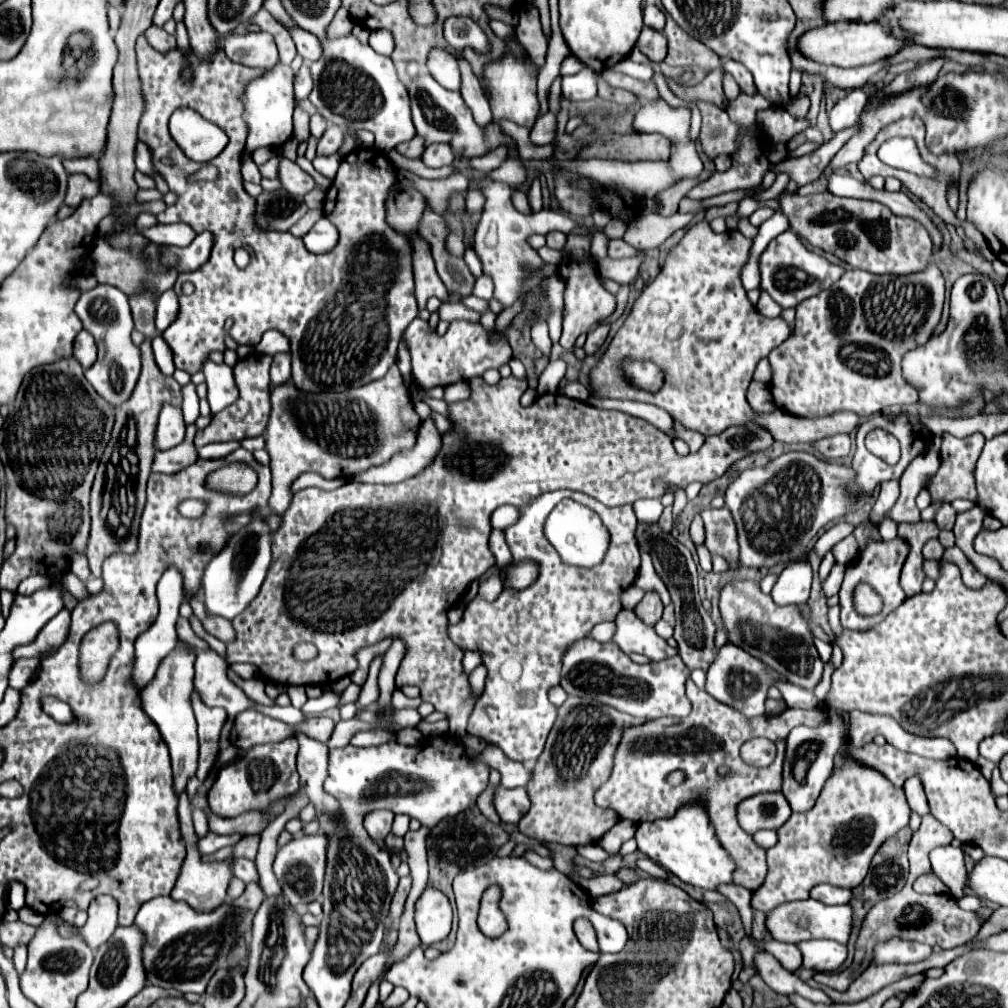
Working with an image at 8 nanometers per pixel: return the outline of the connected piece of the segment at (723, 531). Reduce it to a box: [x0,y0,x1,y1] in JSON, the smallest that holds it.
[702,507,738,571]

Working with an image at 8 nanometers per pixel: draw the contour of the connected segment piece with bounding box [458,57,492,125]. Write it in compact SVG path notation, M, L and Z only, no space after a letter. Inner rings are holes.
M458 57L458 65L460 65L460 73L462 73L462 99L466 101L466 105L472 109L476 123L480 125L488 125L492 123L492 113L490 113L490 105L488 99L480 87L478 77L472 73L472 67L468 61L464 61L462 57Z

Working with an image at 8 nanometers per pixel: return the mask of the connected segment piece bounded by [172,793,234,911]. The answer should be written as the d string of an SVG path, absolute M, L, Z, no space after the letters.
M186 793L180 795L180 805L178 805L178 815L180 815L180 829L182 829L182 837L188 849L188 855L182 863L182 871L178 875L178 881L172 889L172 899L178 901L188 901L192 907L196 907L198 911L210 911L218 905L224 903L226 899L226 891L228 891L228 881L234 877L232 873L232 863L234 859L224 859L224 861L210 861L210 863L202 863L200 861L200 853L196 849L196 835L194 835L194 825L192 825L192 815L190 815L190 803Z

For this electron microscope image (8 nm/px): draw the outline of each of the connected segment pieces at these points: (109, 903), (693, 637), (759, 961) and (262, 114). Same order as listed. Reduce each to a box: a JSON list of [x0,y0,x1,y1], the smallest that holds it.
[[80,895,118,949],[636,525,718,671],[754,951,832,1003],[244,63,294,153]]

